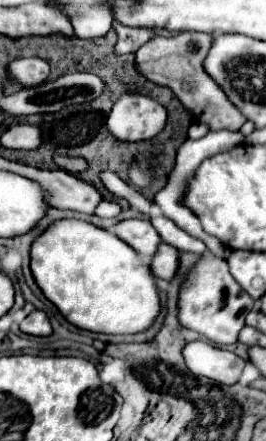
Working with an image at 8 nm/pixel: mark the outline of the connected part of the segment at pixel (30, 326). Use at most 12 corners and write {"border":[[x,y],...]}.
{"border":[[35,309],[21,321],[29,335],[51,335],[45,311]]}

